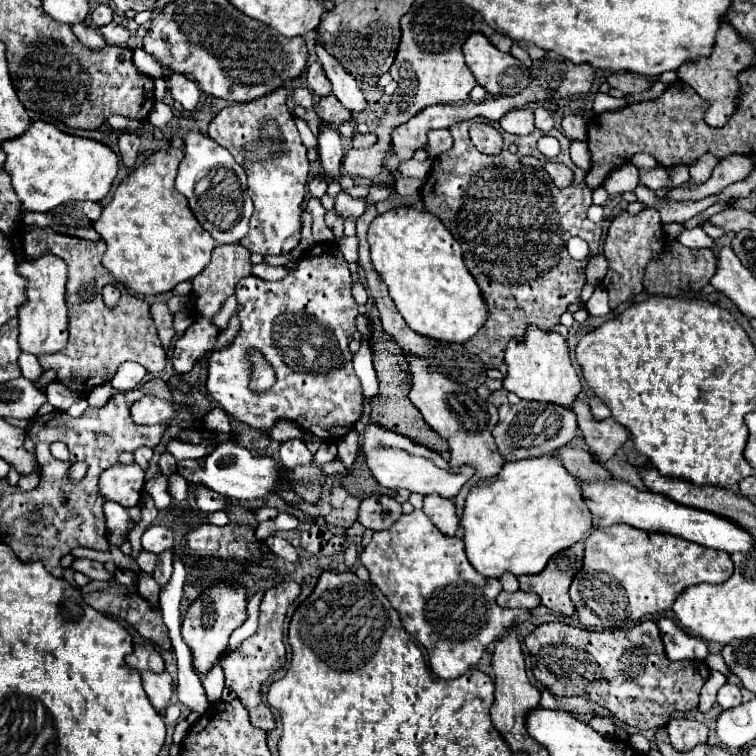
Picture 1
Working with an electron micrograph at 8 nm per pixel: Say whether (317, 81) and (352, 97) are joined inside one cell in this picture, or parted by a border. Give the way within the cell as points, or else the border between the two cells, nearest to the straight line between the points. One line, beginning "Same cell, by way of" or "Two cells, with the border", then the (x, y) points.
Two cells, with the border (319, 61), (322, 64), (324, 71), (326, 72), (326, 77), (328, 77), (328, 79), (330, 80), (332, 94)

